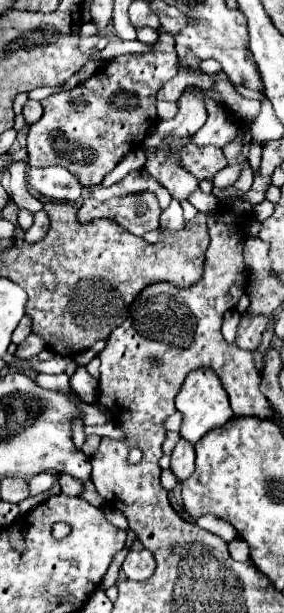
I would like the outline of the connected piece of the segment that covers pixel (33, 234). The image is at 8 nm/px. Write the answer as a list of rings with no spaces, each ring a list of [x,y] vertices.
[[[39,211],[39,213],[35,213],[35,221],[33,221],[33,225],[27,229],[27,233],[25,233],[25,241],[41,241],[45,235],[47,235],[47,231],[49,231],[49,215],[45,213],[45,211]]]

